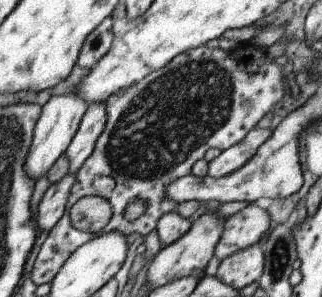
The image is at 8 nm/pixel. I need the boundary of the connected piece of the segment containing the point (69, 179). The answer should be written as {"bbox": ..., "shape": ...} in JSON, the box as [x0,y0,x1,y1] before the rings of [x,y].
{"bbox":[37,174,74,232],"shape":[[[65,174],[60,180],[50,184],[37,204],[38,232],[48,232],[56,221],[66,212],[66,200],[70,196],[70,188],[74,184],[74,174]]]}

